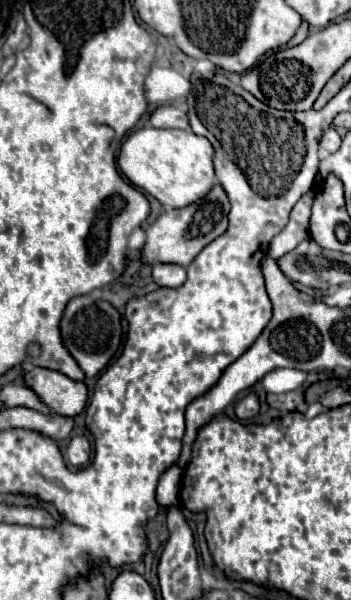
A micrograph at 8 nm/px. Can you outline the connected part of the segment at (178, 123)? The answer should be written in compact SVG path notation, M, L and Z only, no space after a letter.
M160 106L160 108L156 108L150 114L150 124L154 128L182 128L182 130L190 130L186 112L176 108L176 106Z

